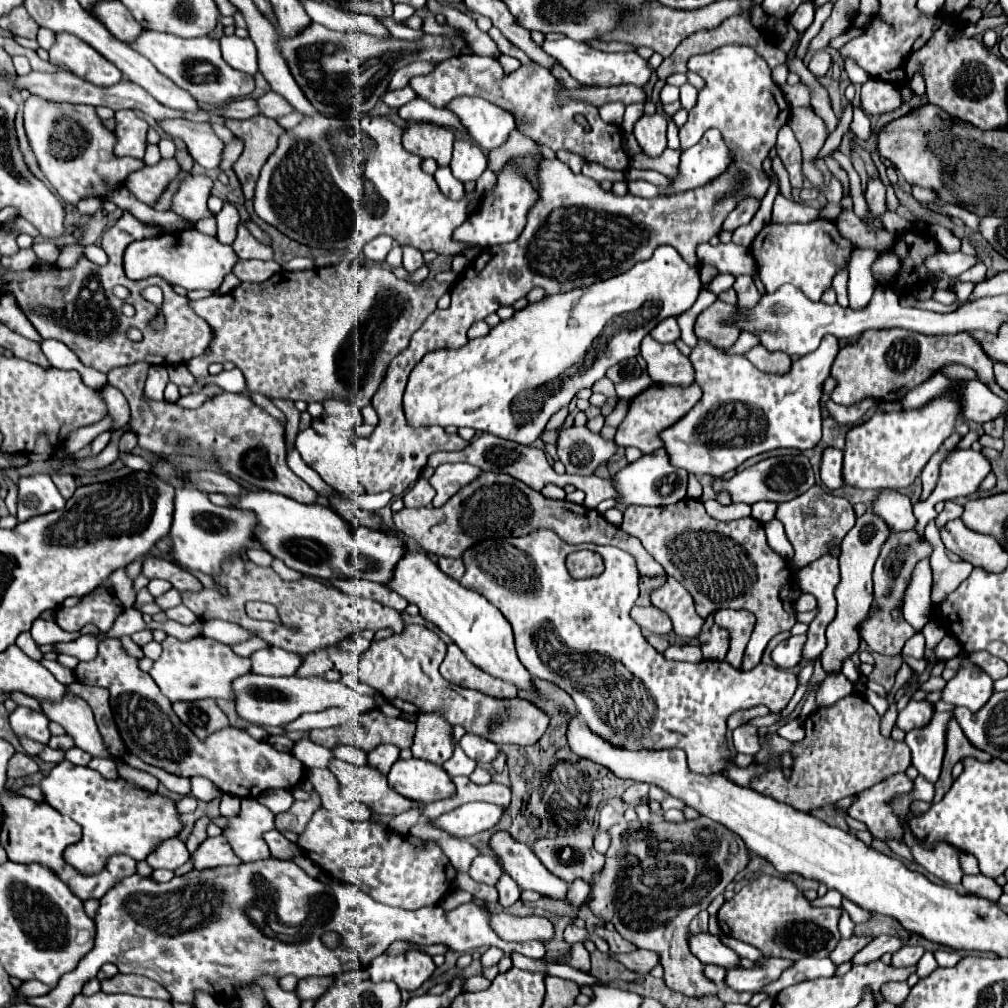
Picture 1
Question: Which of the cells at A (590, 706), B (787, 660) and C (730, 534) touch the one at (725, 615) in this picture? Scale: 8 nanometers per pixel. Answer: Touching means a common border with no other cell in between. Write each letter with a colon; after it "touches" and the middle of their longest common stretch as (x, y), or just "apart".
A: touches (730, 665)
B: apart
C: touches (752, 631)

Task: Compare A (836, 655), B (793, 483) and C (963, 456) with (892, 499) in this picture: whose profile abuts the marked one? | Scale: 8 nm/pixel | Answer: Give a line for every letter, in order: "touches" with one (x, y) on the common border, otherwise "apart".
A: touches (882, 518)
B: apart
C: touches (914, 516)

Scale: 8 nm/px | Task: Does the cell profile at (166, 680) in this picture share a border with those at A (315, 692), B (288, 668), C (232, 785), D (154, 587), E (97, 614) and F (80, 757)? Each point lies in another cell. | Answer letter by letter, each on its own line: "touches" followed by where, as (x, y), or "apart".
A: touches (235, 680)
B: touches (251, 664)
C: touches (159, 689)
D: apart
E: apart
F: apart

